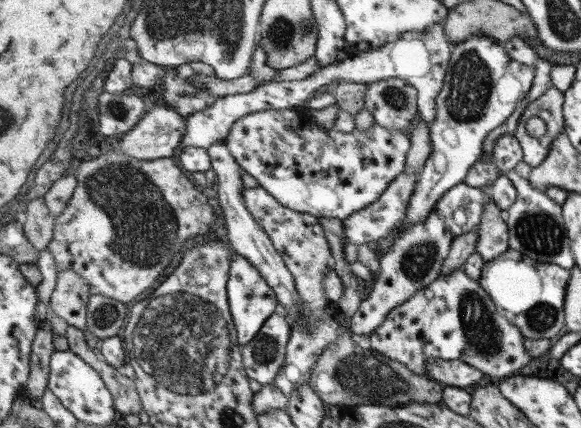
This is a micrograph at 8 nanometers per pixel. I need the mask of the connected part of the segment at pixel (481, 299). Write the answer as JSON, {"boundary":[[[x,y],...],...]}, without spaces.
{"boundary":[[[463,268],[455,269],[455,271],[451,271],[449,275],[440,275],[440,277],[426,287],[424,291],[419,291],[415,296],[413,296],[413,298],[410,298],[408,302],[394,308],[387,318],[388,319],[381,327],[369,335],[369,342],[367,344],[368,347],[385,354],[385,356],[392,358],[394,361],[399,361],[400,363],[406,364],[414,373],[423,375],[424,377],[430,378],[426,362],[434,358],[442,358],[443,360],[448,361],[460,360],[461,362],[476,368],[479,372],[481,372],[481,374],[483,374],[485,380],[490,379],[491,382],[496,382],[502,378],[506,378],[512,374],[518,373],[519,369],[523,368],[523,366],[525,366],[525,364],[527,364],[527,362],[529,362],[529,360],[532,358],[532,356],[525,350],[525,338],[521,336],[518,328],[513,326],[513,324],[511,324],[504,317],[504,315],[497,310],[496,305],[492,303],[492,300],[488,297],[488,293],[480,287],[480,284],[476,280],[469,278],[467,274],[463,273]]]}

